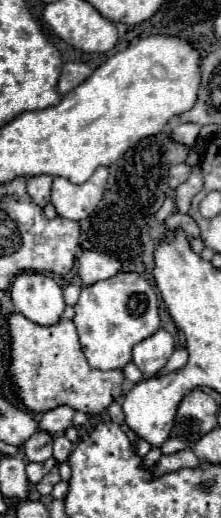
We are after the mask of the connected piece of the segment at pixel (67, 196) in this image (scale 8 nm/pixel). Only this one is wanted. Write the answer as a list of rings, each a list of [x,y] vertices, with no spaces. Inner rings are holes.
[[[99,167],[91,175],[91,179],[81,185],[75,185],[63,177],[55,177],[53,191],[51,191],[51,203],[55,205],[55,209],[61,217],[67,217],[73,221],[83,221],[99,205],[103,191],[105,191],[107,177],[109,177],[107,167]]]

